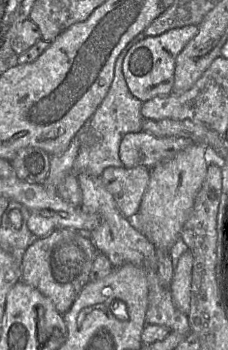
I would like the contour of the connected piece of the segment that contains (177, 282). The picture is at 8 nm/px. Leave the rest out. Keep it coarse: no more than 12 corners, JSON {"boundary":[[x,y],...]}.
{"boundary":[[193,255],[179,259],[170,285],[175,307],[190,311]]}

